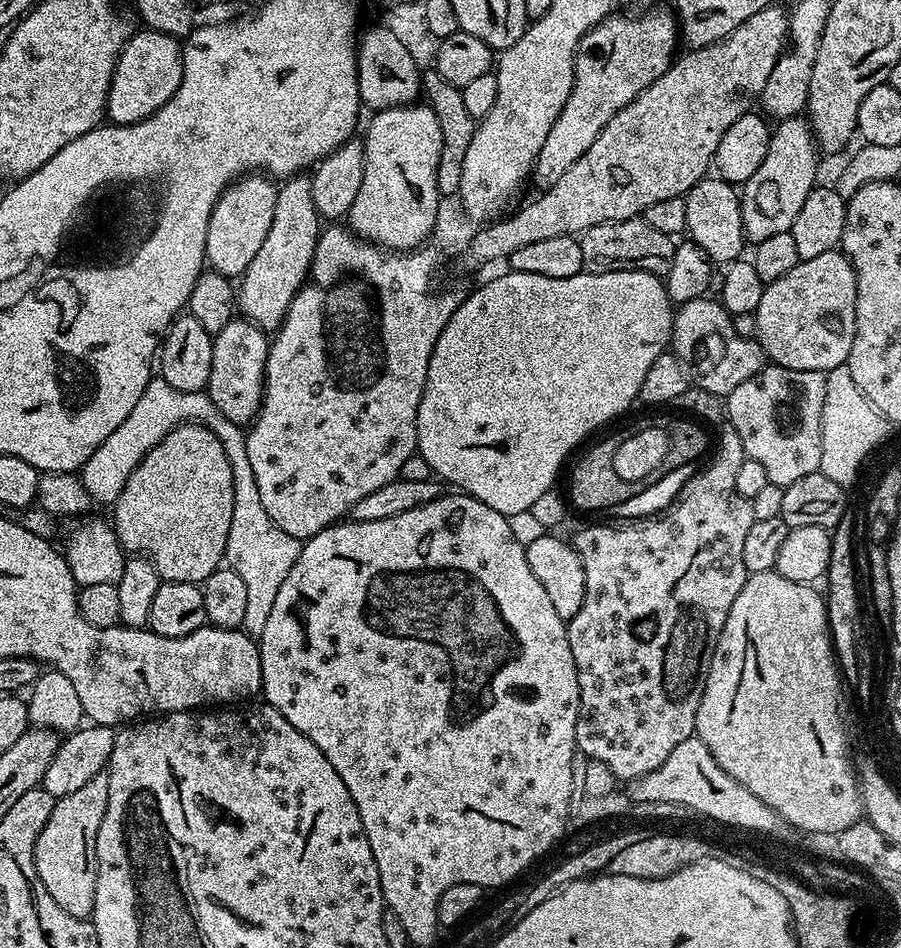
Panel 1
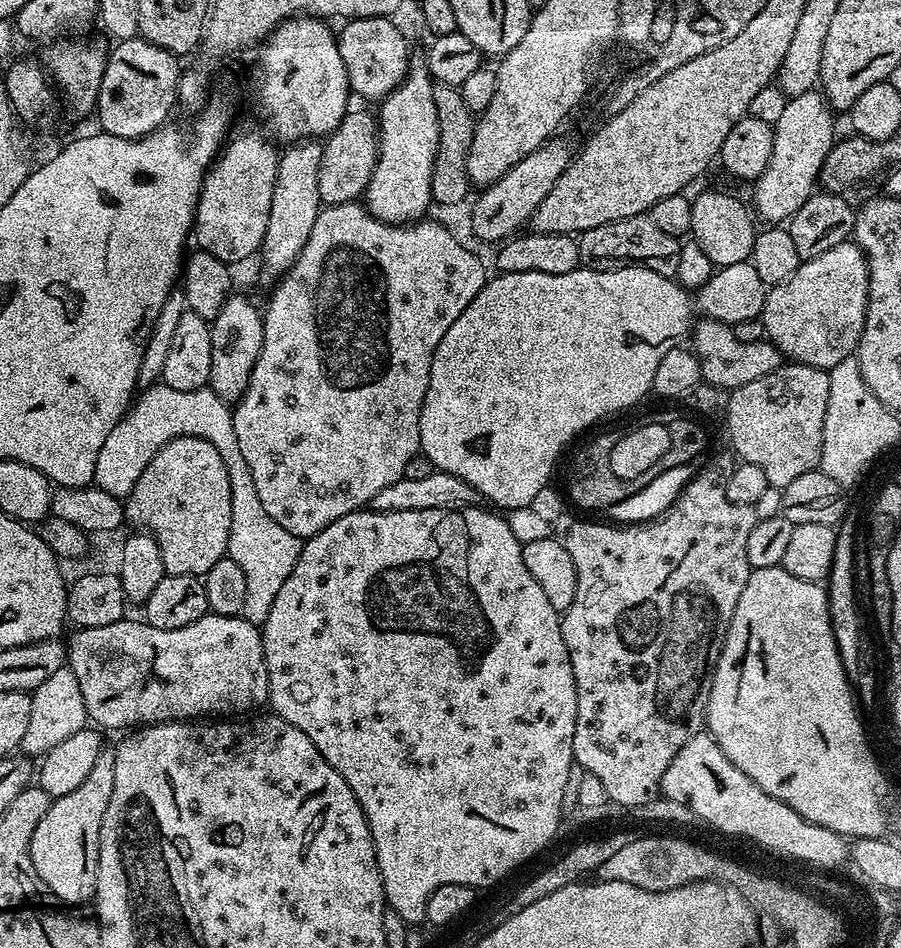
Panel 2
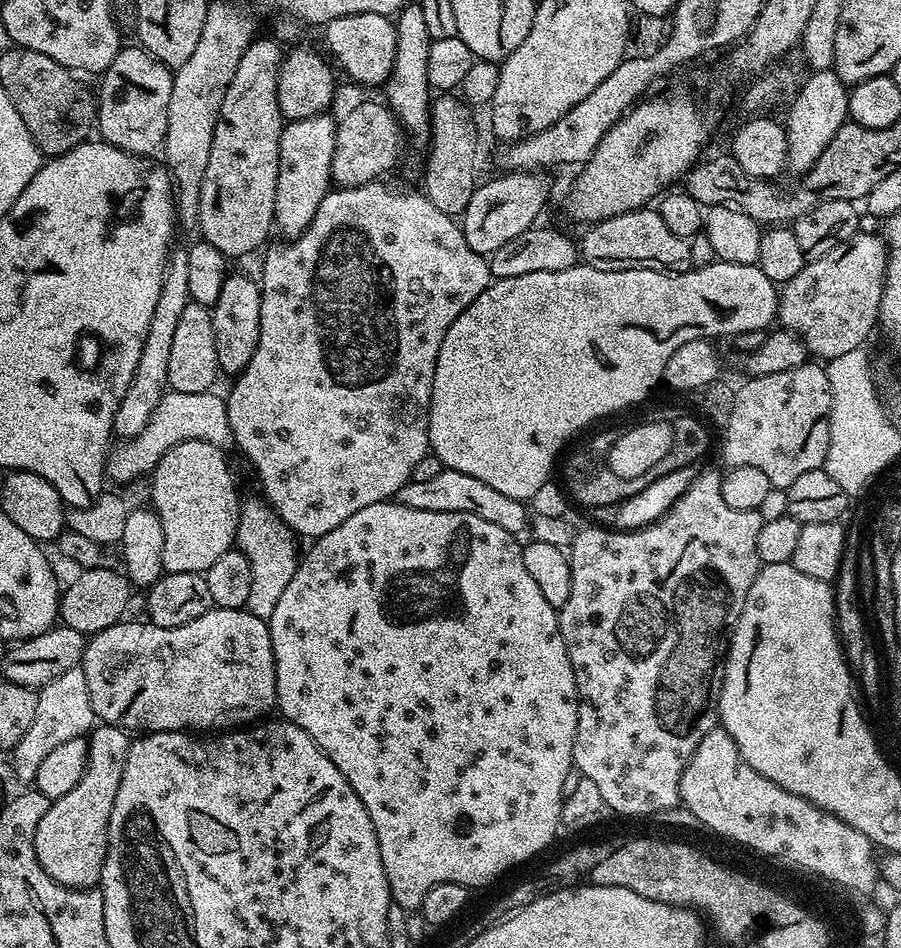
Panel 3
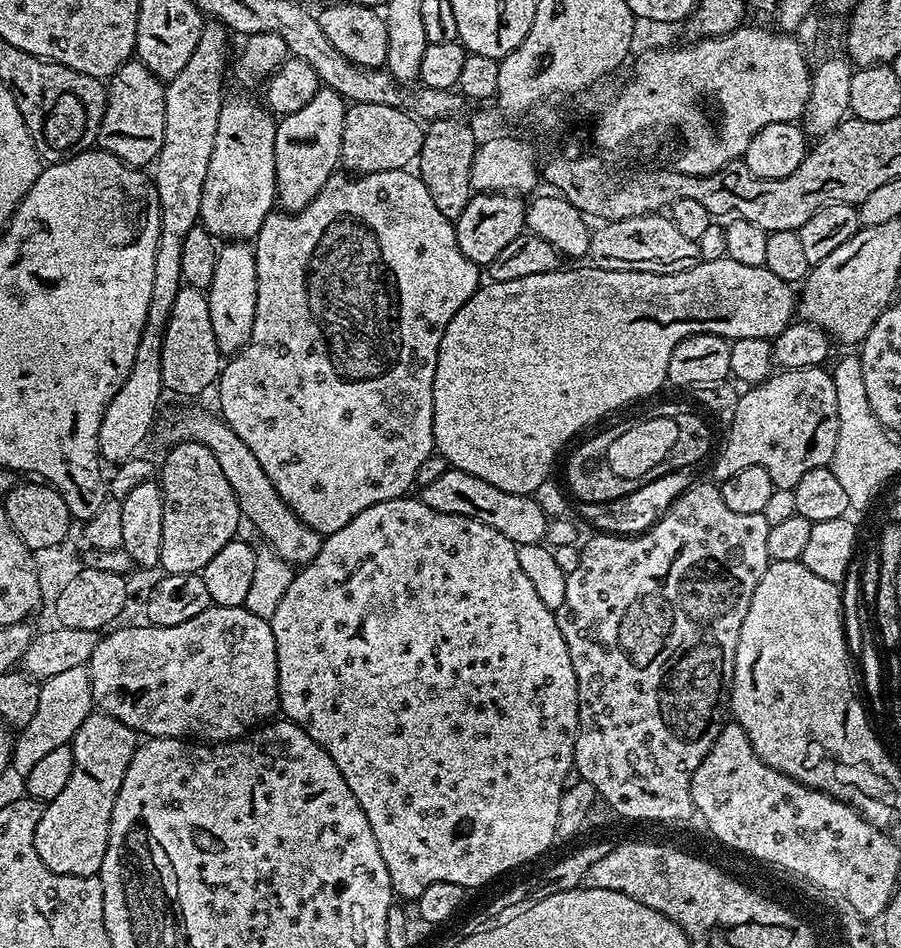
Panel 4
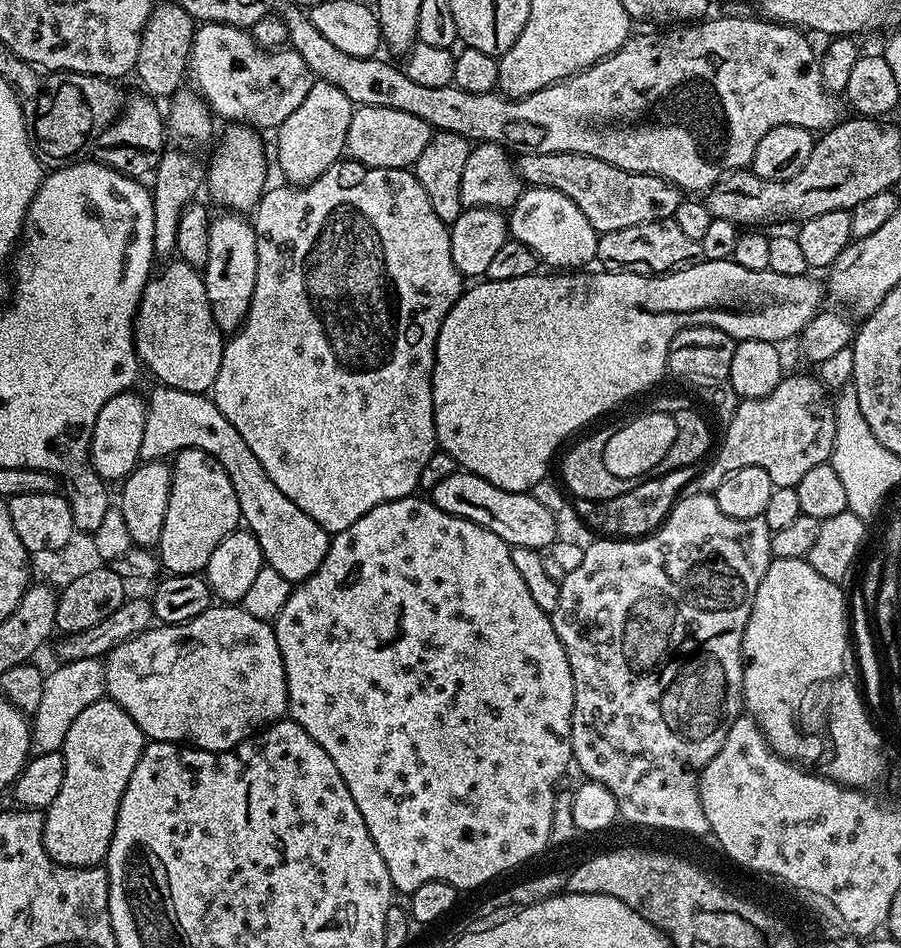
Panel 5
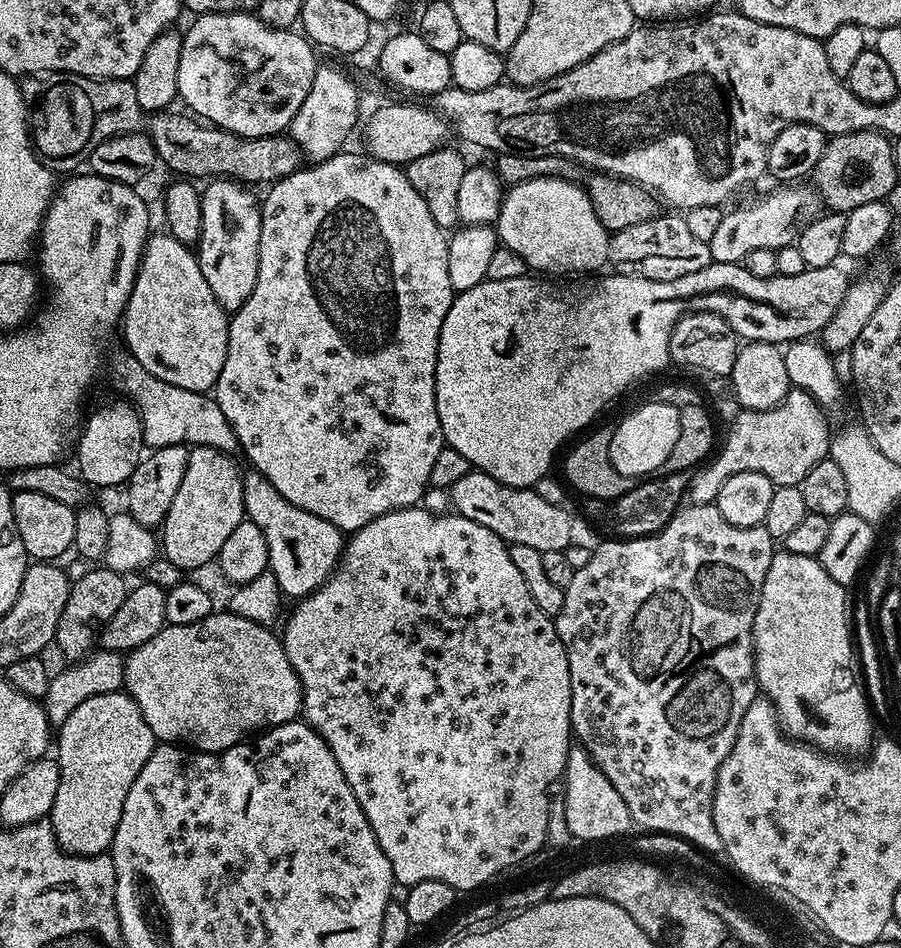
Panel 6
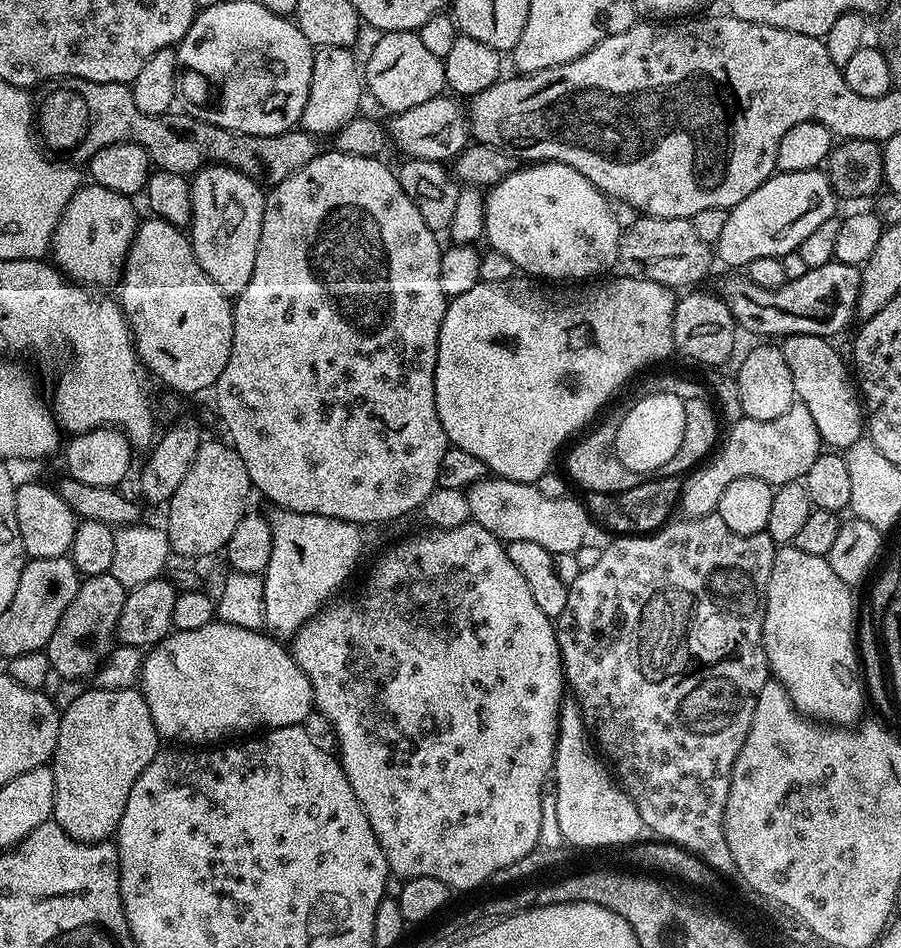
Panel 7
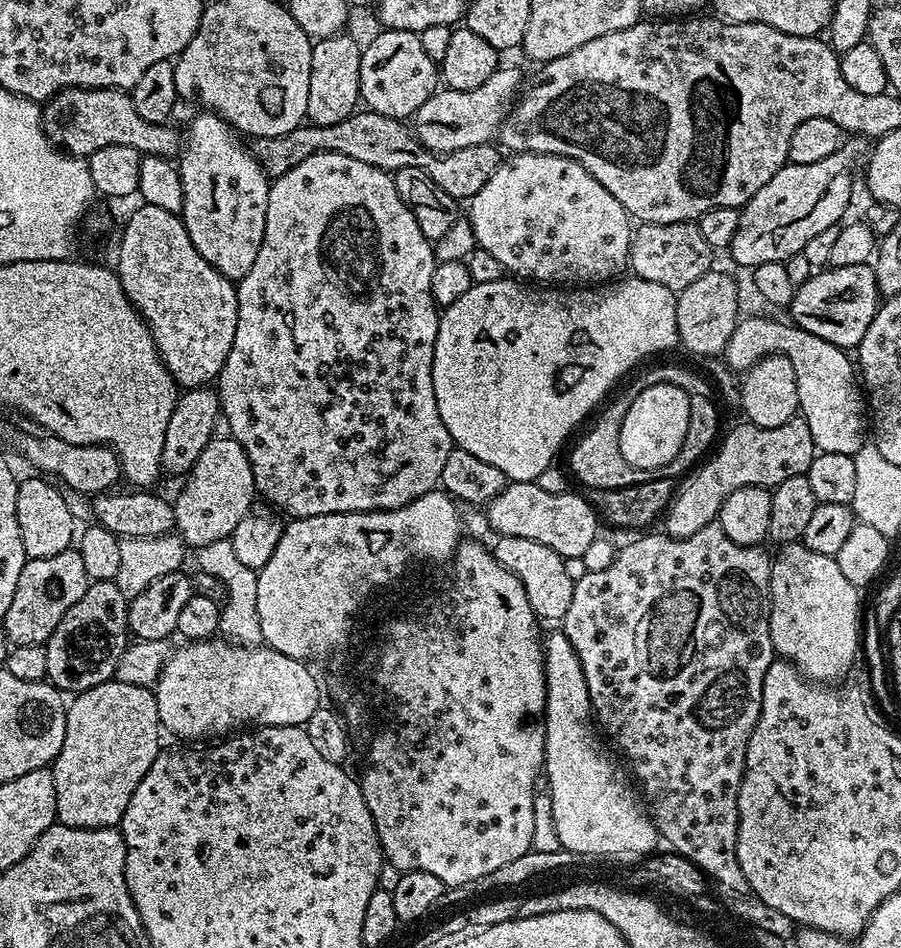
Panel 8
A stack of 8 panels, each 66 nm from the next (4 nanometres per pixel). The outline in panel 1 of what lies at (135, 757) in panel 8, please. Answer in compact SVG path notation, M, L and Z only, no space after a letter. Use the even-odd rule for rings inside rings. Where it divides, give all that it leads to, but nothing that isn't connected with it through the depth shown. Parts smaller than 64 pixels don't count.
M101 774L90 778L86 786L74 790L74 794L59 797L42 828L42 834L36 839L34 862L38 870L38 878L42 878L42 886L50 890L50 898L79 920L91 917L94 910L94 894L98 882L98 866L96 865L96 839L98 826L102 826L102 818L106 814L106 802L110 794L107 775Z

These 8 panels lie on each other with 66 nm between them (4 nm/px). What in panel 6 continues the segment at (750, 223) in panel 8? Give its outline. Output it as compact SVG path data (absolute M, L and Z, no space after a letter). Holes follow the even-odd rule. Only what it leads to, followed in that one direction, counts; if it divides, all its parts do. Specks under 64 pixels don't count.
M788 182L783 186L776 186L773 192L765 194L761 200L756 200L753 204L744 204L741 208L736 208L733 212L730 210L724 212L722 222L718 222L718 227L714 233L714 238L710 238L708 245L710 246L710 254L712 255L713 264L739 264L746 258L746 254L750 254L750 250L775 250L778 248L784 248L788 244L795 244L796 239L802 234L802 230L806 230L806 226L810 226L810 222L814 222L822 214L822 201L820 199L819 192L816 191L815 187L808 182Z

